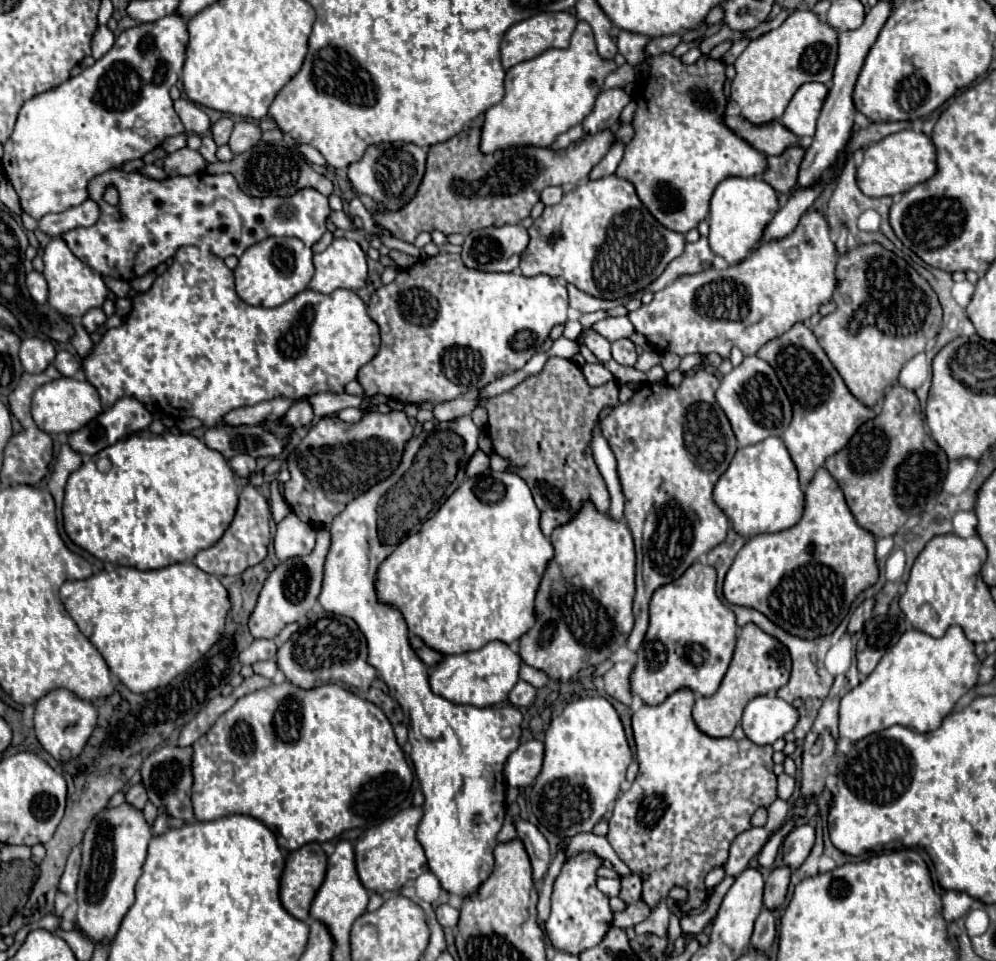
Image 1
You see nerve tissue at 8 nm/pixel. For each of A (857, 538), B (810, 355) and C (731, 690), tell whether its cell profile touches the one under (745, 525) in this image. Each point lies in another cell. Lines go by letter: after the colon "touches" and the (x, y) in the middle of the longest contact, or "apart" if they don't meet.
A: touches (785, 528)
B: touches (793, 463)
C: apart

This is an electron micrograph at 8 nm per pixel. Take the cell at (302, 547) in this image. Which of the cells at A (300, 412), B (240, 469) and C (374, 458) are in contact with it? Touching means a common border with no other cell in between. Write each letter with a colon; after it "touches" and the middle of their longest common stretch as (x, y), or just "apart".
A: apart
B: apart
C: touches (303, 520)

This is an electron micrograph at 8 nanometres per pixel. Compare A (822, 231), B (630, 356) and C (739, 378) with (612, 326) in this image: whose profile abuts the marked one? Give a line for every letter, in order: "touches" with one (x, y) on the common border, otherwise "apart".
A: touches (631, 323)
B: touches (620, 338)
C: apart

